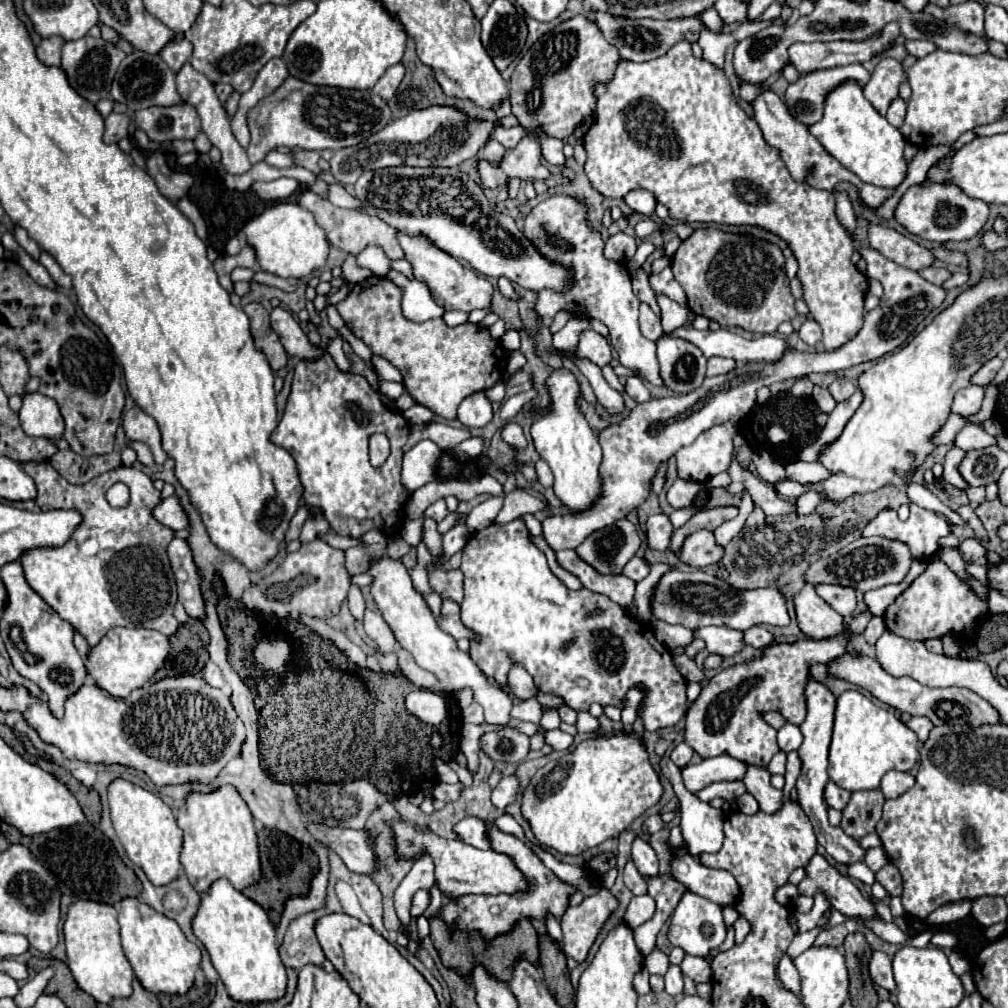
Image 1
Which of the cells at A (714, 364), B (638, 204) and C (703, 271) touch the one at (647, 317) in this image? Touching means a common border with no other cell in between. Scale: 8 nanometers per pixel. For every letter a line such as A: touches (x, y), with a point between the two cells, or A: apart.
A: apart
B: apart
C: apart

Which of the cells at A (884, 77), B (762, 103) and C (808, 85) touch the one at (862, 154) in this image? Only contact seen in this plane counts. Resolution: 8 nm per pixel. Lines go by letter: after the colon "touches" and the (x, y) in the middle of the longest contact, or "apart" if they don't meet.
A: touches (870, 102)
B: touches (842, 164)
C: touches (830, 90)

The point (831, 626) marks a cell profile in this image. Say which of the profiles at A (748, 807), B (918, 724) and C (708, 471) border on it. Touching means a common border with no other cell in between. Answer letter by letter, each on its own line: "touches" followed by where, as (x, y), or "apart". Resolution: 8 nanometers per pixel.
A: apart
B: apart
C: apart

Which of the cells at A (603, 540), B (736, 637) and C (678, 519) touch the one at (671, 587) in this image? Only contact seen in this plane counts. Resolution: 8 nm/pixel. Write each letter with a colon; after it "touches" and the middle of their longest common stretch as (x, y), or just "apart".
A: apart
B: touches (720, 625)
C: apart

